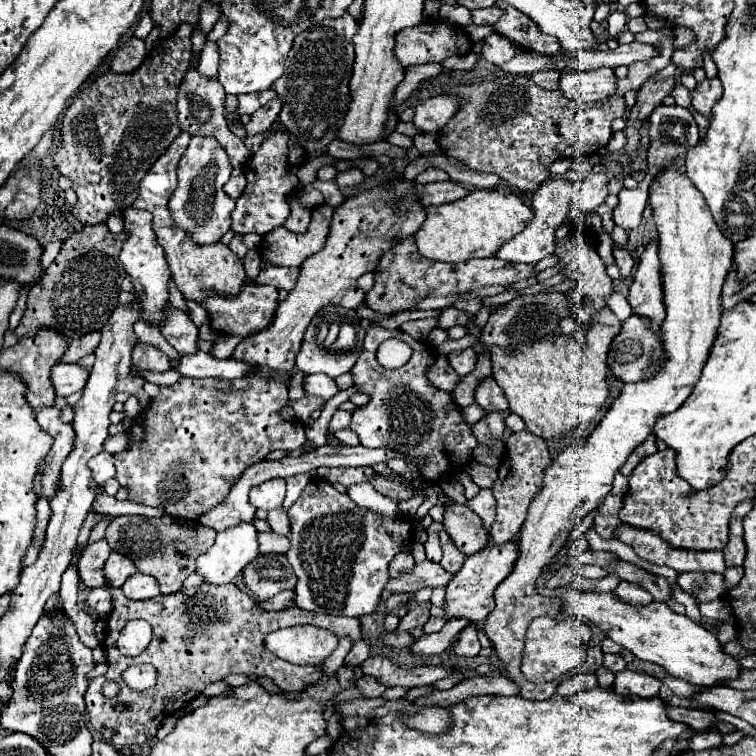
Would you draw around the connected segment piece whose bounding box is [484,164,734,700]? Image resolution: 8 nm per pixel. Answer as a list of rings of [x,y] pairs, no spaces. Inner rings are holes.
[[[674,164],[660,166],[660,170],[652,178],[648,192],[650,192],[648,204],[654,212],[654,224],[658,228],[658,258],[660,258],[660,270],[662,270],[662,296],[664,296],[664,306],[666,306],[666,318],[662,322],[660,338],[662,338],[662,348],[666,352],[666,358],[662,360],[662,366],[658,368],[656,376],[646,378],[646,380],[638,380],[634,384],[624,384],[620,388],[618,398],[610,404],[604,418],[592,430],[590,438],[584,444],[568,445],[544,470],[542,488],[532,498],[532,504],[528,508],[528,518],[518,534],[518,546],[520,546],[518,562],[516,562],[512,574],[498,586],[498,590],[494,594],[496,608],[484,620],[484,632],[488,634],[488,638],[492,640],[492,644],[496,648],[496,656],[504,662],[512,680],[520,686],[520,696],[526,700],[546,700],[554,694],[556,684],[558,684],[558,680],[552,680],[548,684],[538,686],[538,684],[532,684],[524,678],[522,670],[520,670],[520,662],[522,662],[526,628],[530,626],[530,622],[534,618],[540,616],[549,616],[559,620],[568,618],[562,610],[562,604],[556,598],[546,598],[546,596],[538,594],[536,578],[540,576],[542,568],[558,554],[558,550],[562,548],[562,544],[566,542],[566,538],[570,536],[574,526],[582,520],[582,516],[592,512],[600,504],[600,500],[612,490],[614,474],[622,468],[622,462],[626,462],[630,452],[636,446],[640,446],[640,442],[644,442],[644,438],[648,438],[654,422],[662,414],[678,410],[682,406],[682,402],[690,396],[690,392],[694,390],[694,384],[698,382],[698,378],[702,374],[708,354],[714,346],[714,338],[718,336],[718,326],[720,326],[720,316],[722,316],[720,294],[722,294],[724,278],[732,266],[730,258],[734,252],[734,244],[718,230],[702,194],[696,190],[696,186],[690,182],[690,178],[686,178],[686,174],[678,170],[678,166],[674,166]]]

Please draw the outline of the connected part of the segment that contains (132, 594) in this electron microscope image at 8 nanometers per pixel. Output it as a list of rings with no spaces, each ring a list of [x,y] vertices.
[[[136,572],[128,582],[124,582],[122,592],[128,600],[148,600],[160,594],[154,578],[150,578],[148,574],[140,574],[140,572]]]

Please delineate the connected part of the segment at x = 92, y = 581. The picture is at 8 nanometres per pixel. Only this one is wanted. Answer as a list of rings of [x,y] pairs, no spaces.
[[[104,538],[98,542],[92,542],[84,548],[82,556],[78,558],[78,576],[86,586],[104,588],[102,566],[108,556],[110,556],[110,548]]]

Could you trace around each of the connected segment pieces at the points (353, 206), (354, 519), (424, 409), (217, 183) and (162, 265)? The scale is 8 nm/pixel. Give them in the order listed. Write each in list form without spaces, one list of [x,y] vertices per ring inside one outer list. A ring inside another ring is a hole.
[[[392,180],[380,186],[374,186],[368,192],[346,198],[340,206],[334,208],[334,220],[330,224],[330,234],[324,248],[300,266],[300,276],[296,286],[290,290],[288,298],[280,302],[276,318],[270,328],[262,330],[239,343],[233,354],[234,360],[252,364],[254,370],[232,382],[211,378],[180,378],[172,386],[160,388],[158,396],[150,400],[148,410],[144,410],[130,428],[130,446],[128,450],[114,454],[116,480],[120,486],[128,488],[128,500],[152,508],[162,508],[172,518],[196,520],[204,512],[218,506],[242,476],[246,468],[256,462],[262,462],[272,450],[296,450],[306,444],[305,427],[300,422],[286,422],[280,416],[280,410],[288,402],[286,382],[294,374],[296,354],[302,344],[302,336],[312,320],[312,316],[326,304],[336,304],[342,308],[358,308],[364,300],[364,292],[358,288],[358,278],[366,272],[374,272],[380,256],[392,250],[400,240],[414,236],[426,218],[426,208],[420,202],[418,194],[410,192],[406,196],[396,196]]]
[[[314,478],[310,480],[310,484],[302,490],[300,498],[288,508],[288,516],[290,516],[290,522],[292,522],[292,534],[290,534],[290,540],[292,540],[292,548],[288,550],[286,558],[290,560],[290,564],[294,566],[294,574],[298,574],[298,586],[296,586],[296,604],[302,608],[302,610],[312,610],[312,612],[322,612],[322,614],[334,614],[334,616],[354,616],[354,618],[362,618],[366,614],[372,614],[378,604],[380,604],[380,594],[388,582],[388,564],[392,562],[392,558],[400,552],[400,544],[404,542],[412,542],[414,540],[414,518],[408,518],[404,516],[402,520],[400,518],[388,518],[388,516],[382,516],[382,514],[376,514],[368,508],[362,508],[358,504],[354,504],[350,500],[348,494],[342,494],[338,492],[332,484],[320,480],[320,478]]]
[[[372,324],[372,328],[366,332],[366,340],[362,346],[362,354],[356,362],[356,366],[352,368],[352,378],[354,378],[354,386],[358,388],[360,394],[366,394],[370,400],[366,406],[360,406],[352,412],[352,420],[350,420],[350,428],[360,436],[360,444],[366,448],[390,448],[394,452],[402,452],[404,458],[414,464],[418,468],[418,474],[426,480],[426,482],[436,482],[442,476],[450,474],[452,464],[460,466],[466,464],[470,454],[472,454],[472,440],[468,440],[468,430],[470,424],[464,420],[462,416],[462,408],[452,402],[452,394],[438,390],[428,378],[426,378],[426,370],[430,368],[430,364],[434,364],[434,350],[430,346],[426,346],[424,342],[414,340],[412,336],[408,336],[402,330],[384,330],[376,324]],[[388,338],[398,338],[404,340],[406,344],[410,344],[410,348],[414,350],[412,358],[396,370],[386,370],[378,364],[376,360],[376,350],[378,346],[388,340]]]
[[[192,136],[188,150],[178,164],[178,188],[174,190],[168,208],[176,226],[190,232],[198,244],[212,244],[230,230],[230,216],[236,202],[222,190],[230,180],[230,174],[232,164],[226,150],[214,138]]]
[[[126,208],[124,210],[124,230],[126,230],[128,238],[122,246],[120,260],[126,268],[126,272],[132,276],[136,296],[142,300],[142,316],[140,318],[156,326],[162,320],[162,310],[168,304],[170,268],[168,268],[164,250],[158,244],[156,234],[152,230],[152,214],[146,210],[138,210],[138,208]]]

